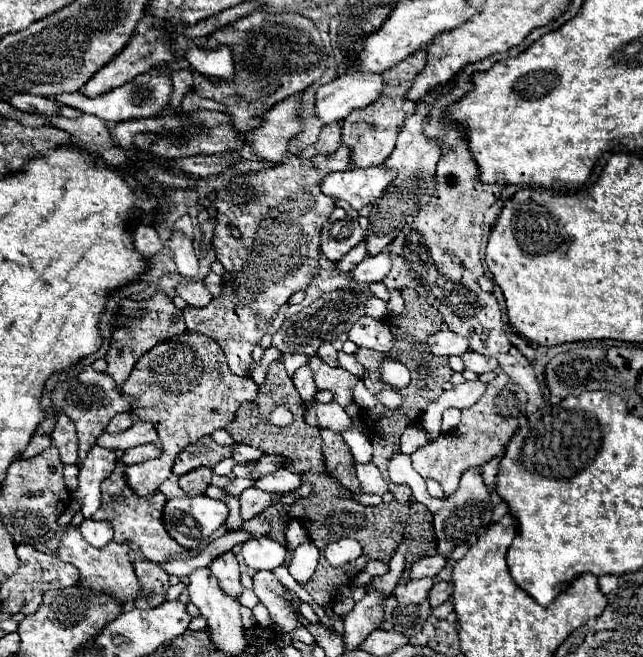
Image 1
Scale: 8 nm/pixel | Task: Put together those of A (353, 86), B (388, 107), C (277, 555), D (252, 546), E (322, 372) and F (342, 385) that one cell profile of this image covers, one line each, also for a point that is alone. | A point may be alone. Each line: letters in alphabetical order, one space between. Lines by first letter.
A
B
C D
E F

